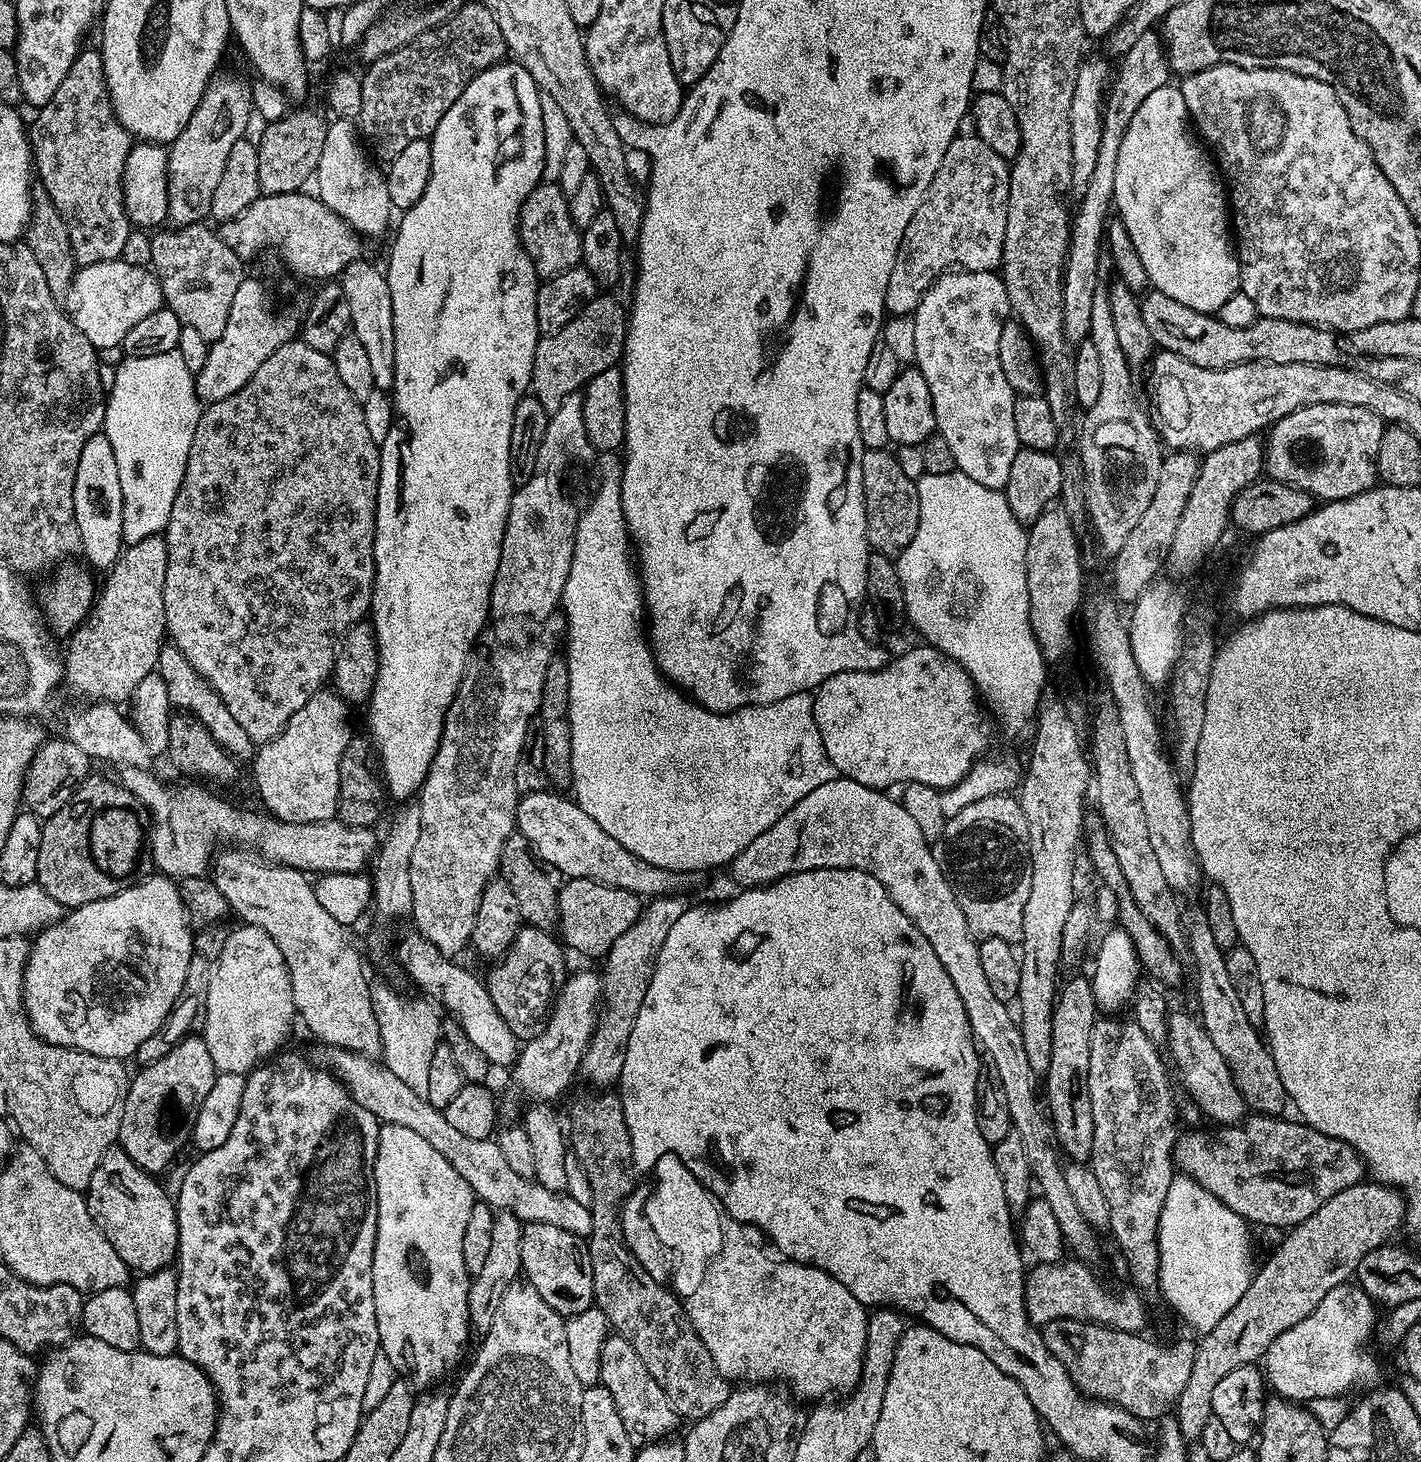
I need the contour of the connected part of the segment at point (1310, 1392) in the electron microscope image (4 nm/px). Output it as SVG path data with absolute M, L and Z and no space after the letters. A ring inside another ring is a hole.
M1356 1294L1352 1300L1352 1324L1328 1324L1324 1310L1317 1311L1314 1318L1290 1326L1268 1348L1266 1357L1266 1380L1277 1397L1293 1402L1311 1402L1318 1398L1344 1396L1357 1384L1368 1390L1377 1383L1380 1368L1376 1360L1362 1345L1370 1340L1377 1323L1377 1305L1371 1298Z

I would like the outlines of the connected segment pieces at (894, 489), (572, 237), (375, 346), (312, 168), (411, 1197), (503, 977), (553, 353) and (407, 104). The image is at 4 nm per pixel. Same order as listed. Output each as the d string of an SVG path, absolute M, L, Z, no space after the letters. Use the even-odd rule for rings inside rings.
M865 448L862 454L862 490L866 506L866 534L868 547L883 556L897 557L914 542L918 530L917 481L906 478L902 466L898 466L895 451L888 448Z
M541 182L526 198L520 211L520 247L526 250L530 262L534 262L534 270L541 281L575 268L582 261L582 232L574 218L570 218L568 198L558 183Z
M364 258L351 260L344 267L344 271L340 273L338 282L346 294L346 302L350 302L351 335L356 336L358 342L362 342L362 347L366 349L366 355L370 361L370 370L374 373L377 389L388 390L391 389L394 382L394 310L390 306L390 286L387 275L381 269L379 272L374 265L367 264L366 260Z
M300 108L297 112L289 111L267 124L260 144L256 145L258 182L263 195L301 191L305 187L304 183L307 180L309 183L315 177L318 158L322 158L322 145L326 142L326 130L329 126L329 121L324 120L325 113L321 112L315 112L312 108Z
M381 1123L378 1134L378 1148L376 1161L372 1171L372 1180L376 1183L376 1205L378 1206L378 1222L376 1223L376 1241L374 1242L374 1262L372 1263L372 1285L374 1286L374 1310L378 1318L378 1334L380 1335L380 1351L394 1362L394 1370L416 1390L428 1390L447 1368L452 1368L464 1356L464 1343L470 1335L468 1318L468 1288L470 1277L466 1270L466 1262L462 1262L462 1234L466 1234L466 1222L470 1218L470 1210L478 1203L477 1196L472 1192L466 1180L454 1170L450 1164L438 1153L430 1143L420 1134L406 1129L405 1126L396 1126Z
M524 926L503 957L493 963L496 965L492 973L486 976L488 993L498 1014L502 1014L506 1026L521 1041L531 1040L548 1023L554 997L566 979L563 951L561 941L551 931Z
M597 294L570 323L562 326L562 330L549 336L541 335L538 346L534 350L531 395L536 396L538 402L542 402L542 406L550 414L558 410L558 406L562 406L562 401L570 394L580 392L584 385L590 382L590 378L594 378L594 374L602 374L602 370L610 370L621 363L627 333L628 318L625 305L623 308L612 296Z
M464 2L450 19L442 21L437 28L426 30L406 46L371 61L365 67L368 69L360 76L362 110L358 121L358 131L366 141L371 155L377 161L390 162L398 158L398 154L402 154L410 142L428 140L438 122L442 122L442 114L446 114L446 110L458 102L458 94L462 94L464 87L479 72L501 63L508 55L502 30L498 30L498 22L494 22L488 7L482 2Z

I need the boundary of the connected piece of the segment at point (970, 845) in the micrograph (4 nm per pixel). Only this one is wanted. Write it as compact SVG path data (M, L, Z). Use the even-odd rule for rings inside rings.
M1012 794L987 796L966 806L966 810L947 817L942 834L935 841L934 851L942 874L946 874L954 890L954 898L958 898L958 906L962 906L962 914L966 914L966 922L972 935L977 938L989 936L1009 942L1019 941L1022 936L1022 914L1026 910L1026 898L1030 898L1032 873L1026 814L1019 799Z

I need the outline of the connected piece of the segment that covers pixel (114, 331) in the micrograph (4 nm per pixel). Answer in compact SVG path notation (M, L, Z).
M121 259L83 265L66 297L68 319L98 350L119 349L141 318L162 307L165 303L159 275L151 267L130 266L130 262Z

